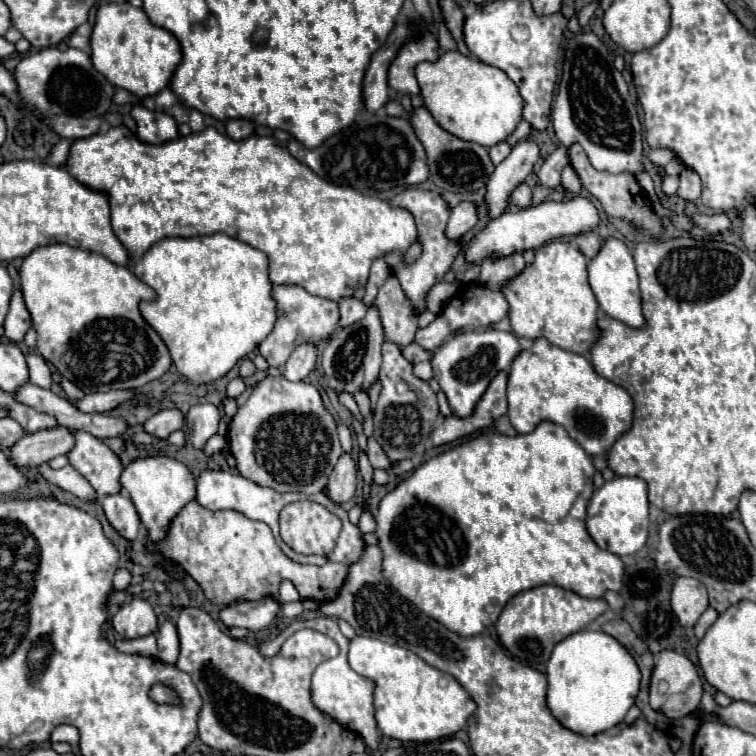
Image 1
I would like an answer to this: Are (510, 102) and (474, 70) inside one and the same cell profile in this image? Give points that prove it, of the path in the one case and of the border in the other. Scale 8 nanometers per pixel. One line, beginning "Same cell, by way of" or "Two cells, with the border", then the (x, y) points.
Same cell, by way of (506, 101)

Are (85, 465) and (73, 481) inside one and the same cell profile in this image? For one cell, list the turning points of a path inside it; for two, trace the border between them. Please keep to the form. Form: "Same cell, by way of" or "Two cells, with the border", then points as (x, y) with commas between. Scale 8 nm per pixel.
Two cells, with the border (69, 464), (96, 490), (97, 498)

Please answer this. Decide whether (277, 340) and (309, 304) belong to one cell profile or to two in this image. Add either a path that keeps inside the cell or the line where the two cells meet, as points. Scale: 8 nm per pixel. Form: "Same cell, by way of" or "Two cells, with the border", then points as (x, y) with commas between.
Same cell, by way of (294, 323)

